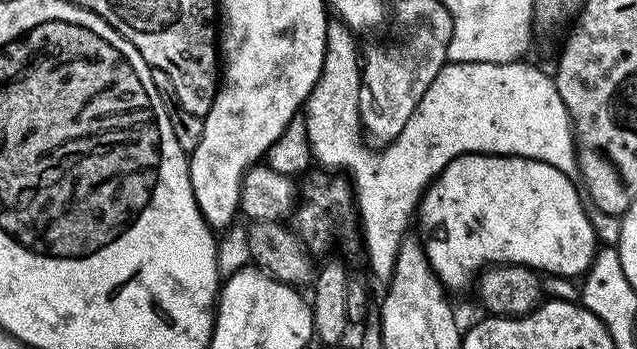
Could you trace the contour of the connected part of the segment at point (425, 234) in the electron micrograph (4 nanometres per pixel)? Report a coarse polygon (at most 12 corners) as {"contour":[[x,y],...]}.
{"contour":[[466,152],[414,213],[445,289],[497,264],[583,277],[562,170]]}

